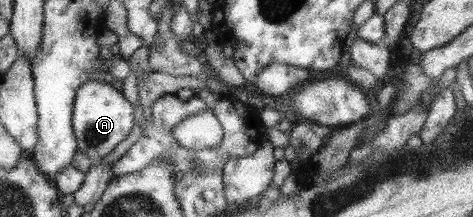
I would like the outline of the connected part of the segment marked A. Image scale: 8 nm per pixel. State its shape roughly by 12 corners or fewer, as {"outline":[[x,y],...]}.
{"outline":[[103,81],[76,91],[72,126],[91,164],[126,140],[133,104]]}

